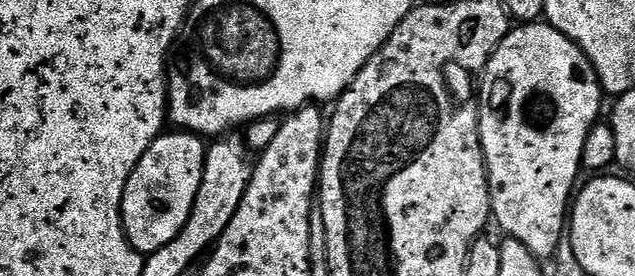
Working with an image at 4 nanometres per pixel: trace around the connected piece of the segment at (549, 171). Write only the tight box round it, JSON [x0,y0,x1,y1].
[480,22,606,258]

